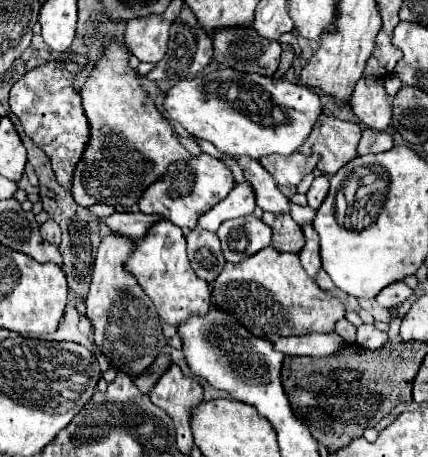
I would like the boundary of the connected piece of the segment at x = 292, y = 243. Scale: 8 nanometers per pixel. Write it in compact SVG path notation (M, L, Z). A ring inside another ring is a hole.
M263 213L263 223L267 223L273 229L273 241L271 245L279 251L287 253L299 253L305 245L305 237L301 231L301 225L291 219L291 215L275 215L275 213Z

